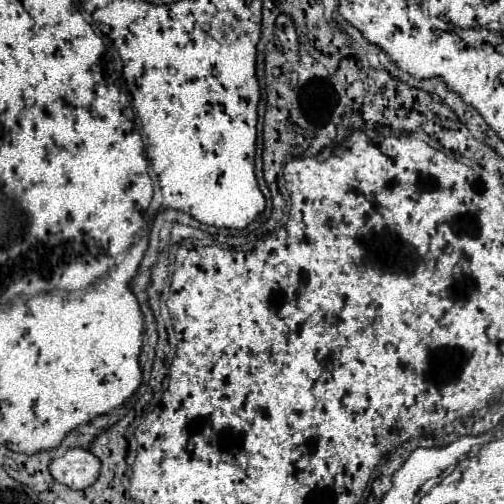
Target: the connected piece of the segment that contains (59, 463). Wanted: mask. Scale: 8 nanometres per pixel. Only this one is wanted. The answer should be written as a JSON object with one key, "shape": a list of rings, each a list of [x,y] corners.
{"shape":[[[73,447],[63,457],[53,459],[49,471],[55,481],[71,489],[87,489],[99,475],[99,459],[91,451]]]}

